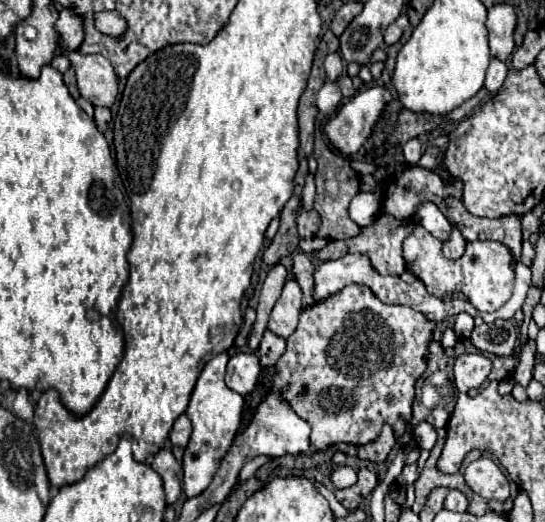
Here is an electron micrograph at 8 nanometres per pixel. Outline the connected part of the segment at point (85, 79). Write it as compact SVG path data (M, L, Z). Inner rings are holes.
M69 51L67 55L75 67L77 87L83 99L91 105L111 107L117 97L117 75L103 55L83 55Z

